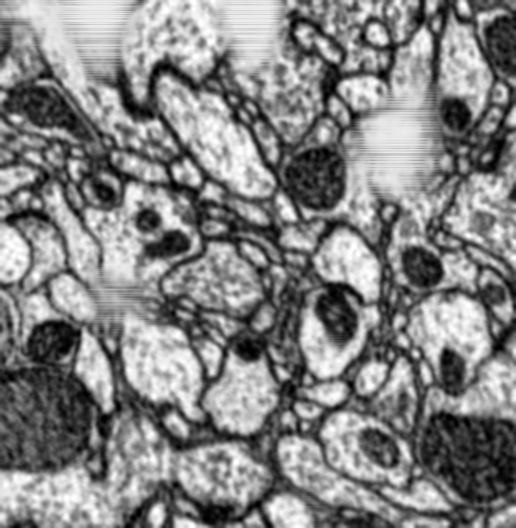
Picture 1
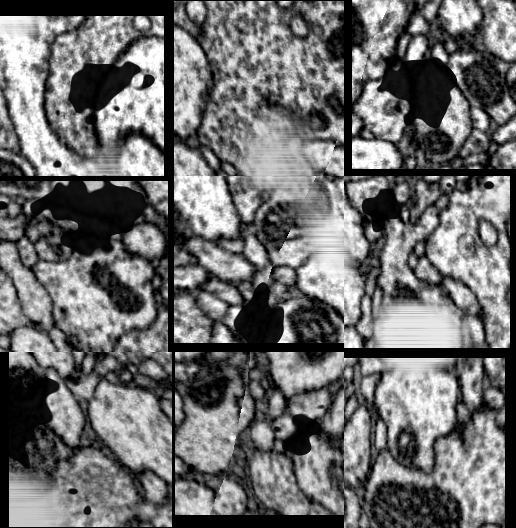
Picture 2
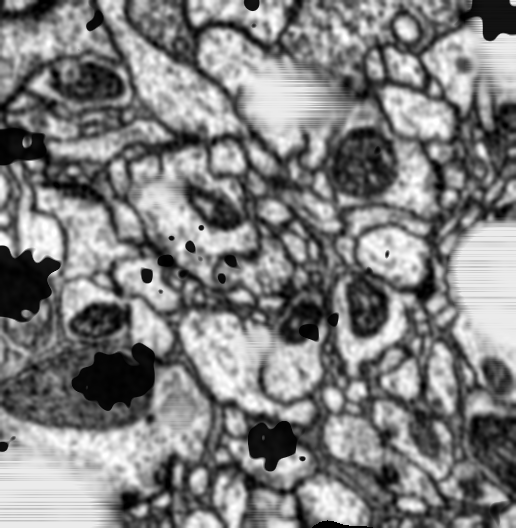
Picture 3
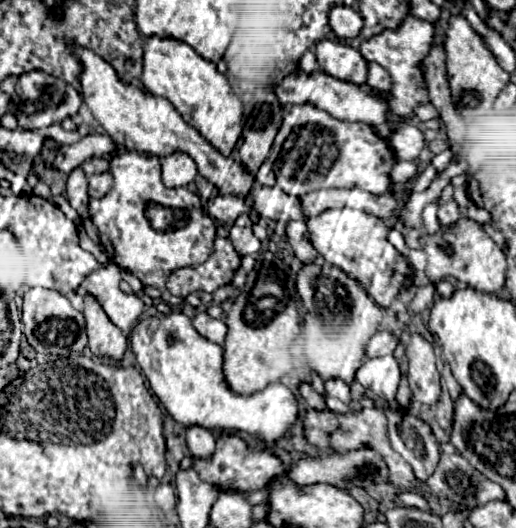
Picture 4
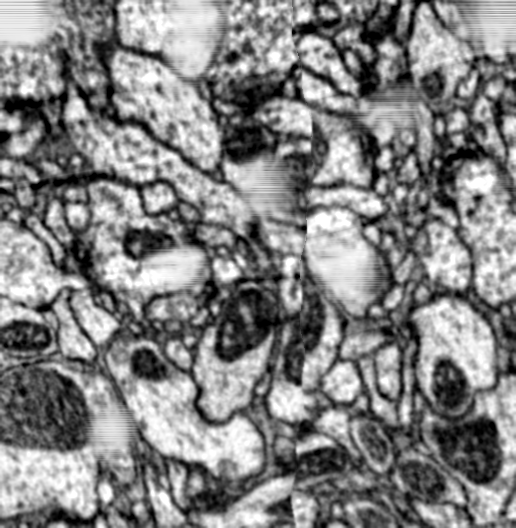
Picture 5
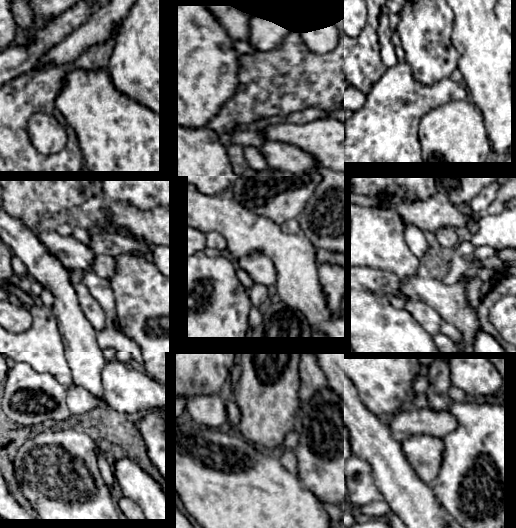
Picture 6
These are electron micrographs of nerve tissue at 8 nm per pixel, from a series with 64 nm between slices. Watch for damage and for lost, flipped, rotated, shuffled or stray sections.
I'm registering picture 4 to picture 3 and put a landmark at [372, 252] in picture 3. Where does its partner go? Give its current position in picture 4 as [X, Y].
[323, 235]

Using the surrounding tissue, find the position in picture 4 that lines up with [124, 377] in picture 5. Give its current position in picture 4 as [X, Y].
[151, 358]

